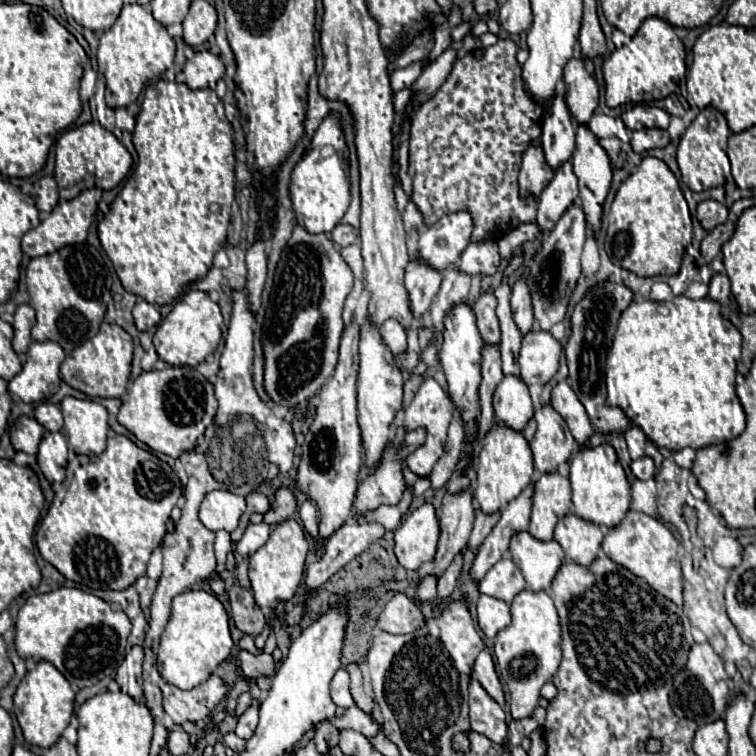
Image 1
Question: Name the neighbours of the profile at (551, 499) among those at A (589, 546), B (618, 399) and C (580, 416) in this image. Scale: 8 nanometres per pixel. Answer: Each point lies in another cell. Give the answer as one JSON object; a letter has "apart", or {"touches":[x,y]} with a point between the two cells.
{"A":{"touches":[558,522]},"B":"apart","C":"apart"}

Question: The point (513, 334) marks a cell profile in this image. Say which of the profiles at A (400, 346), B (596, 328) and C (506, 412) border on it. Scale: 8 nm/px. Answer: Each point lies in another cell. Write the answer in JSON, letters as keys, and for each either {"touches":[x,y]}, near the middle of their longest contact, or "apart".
{"A":"apart","B":"apart","C":{"touches":[512,375]}}

